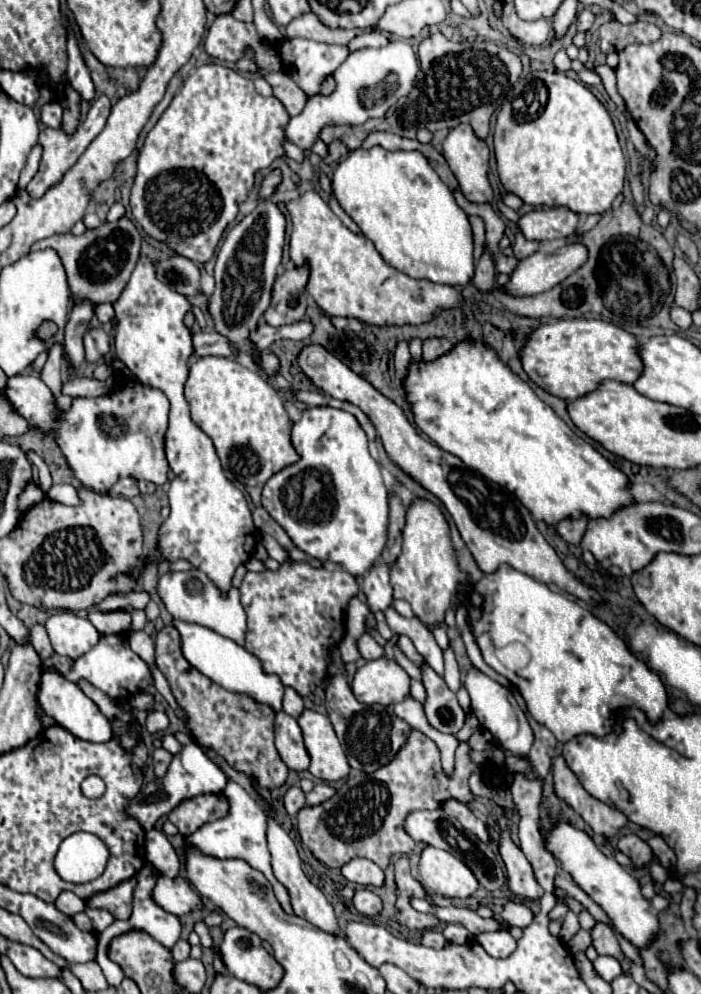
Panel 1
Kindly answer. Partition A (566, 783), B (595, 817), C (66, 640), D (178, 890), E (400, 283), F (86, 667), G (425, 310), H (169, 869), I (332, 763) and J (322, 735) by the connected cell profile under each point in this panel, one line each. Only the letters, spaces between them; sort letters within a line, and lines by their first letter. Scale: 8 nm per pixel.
A B
C
D
E G
F
H
I J

